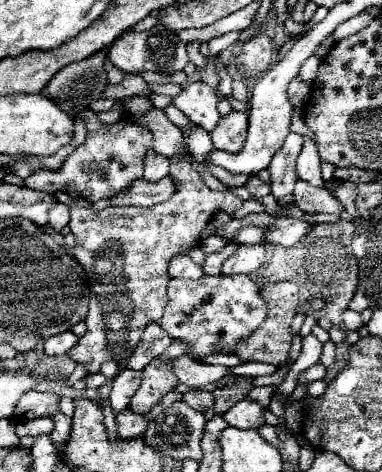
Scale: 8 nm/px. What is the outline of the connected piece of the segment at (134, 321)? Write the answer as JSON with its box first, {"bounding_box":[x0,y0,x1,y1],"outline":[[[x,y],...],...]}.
{"bounding_box":[68,157,244,375],"outline":[[[172,157],[170,159],[170,177],[178,183],[176,193],[154,207],[108,207],[100,213],[70,205],[70,229],[76,235],[74,245],[74,257],[80,261],[80,265],[86,269],[88,281],[90,281],[90,311],[86,317],[88,333],[80,337],[78,345],[68,353],[78,365],[84,365],[90,375],[100,373],[100,365],[104,361],[122,361],[128,359],[136,345],[142,339],[144,327],[148,323],[160,321],[160,315],[168,303],[166,287],[170,281],[168,265],[170,259],[176,255],[188,255],[188,251],[196,245],[200,245],[200,233],[202,229],[214,219],[218,211],[234,213],[244,203],[240,197],[236,197],[230,191],[212,191],[206,187],[206,183],[200,179],[200,175],[192,169],[192,165],[184,157]]]}

